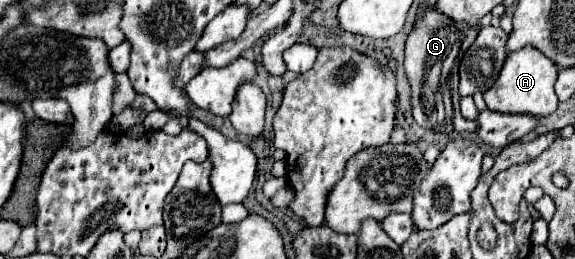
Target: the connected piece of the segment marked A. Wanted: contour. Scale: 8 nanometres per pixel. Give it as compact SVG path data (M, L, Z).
M533 47L519 49L517 53L507 55L505 65L503 65L495 85L485 93L487 109L497 111L497 113L533 115L539 119L547 117L559 105L555 89L553 89L555 79L557 79L557 67L553 65L553 61L545 61L545 57L541 57L541 53L537 53L537 49L533 49Z

